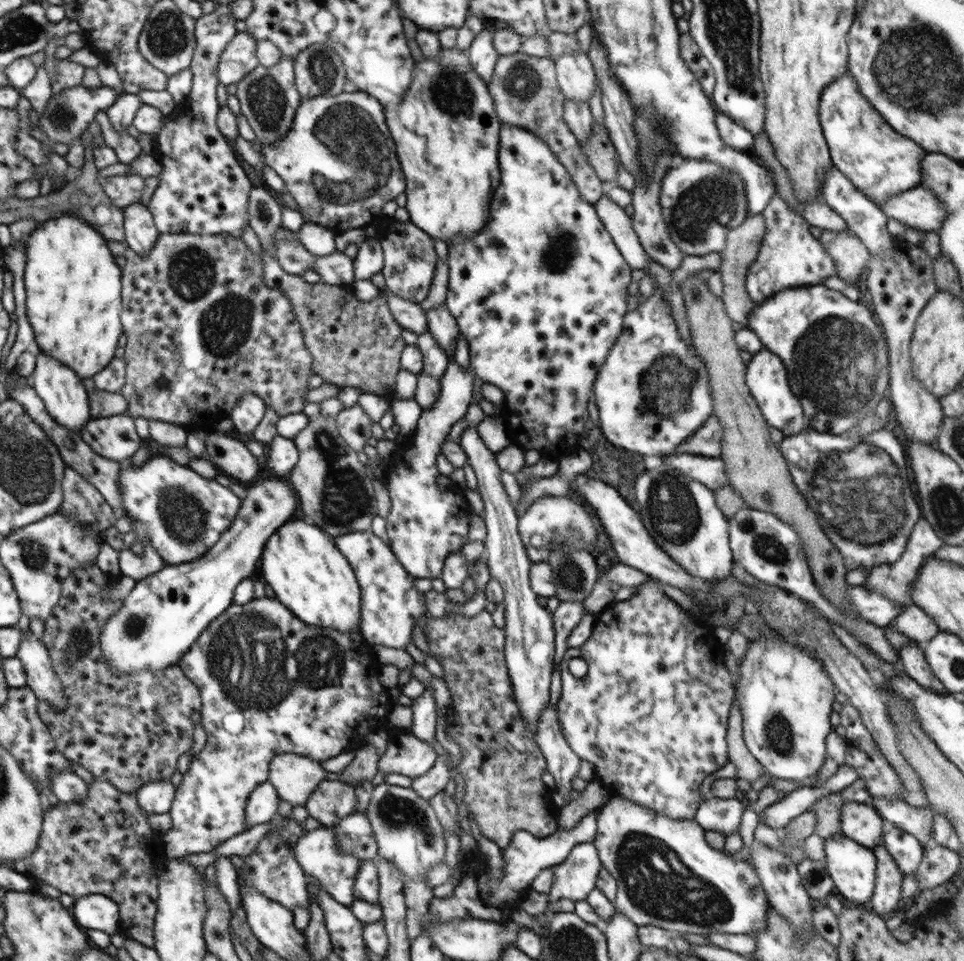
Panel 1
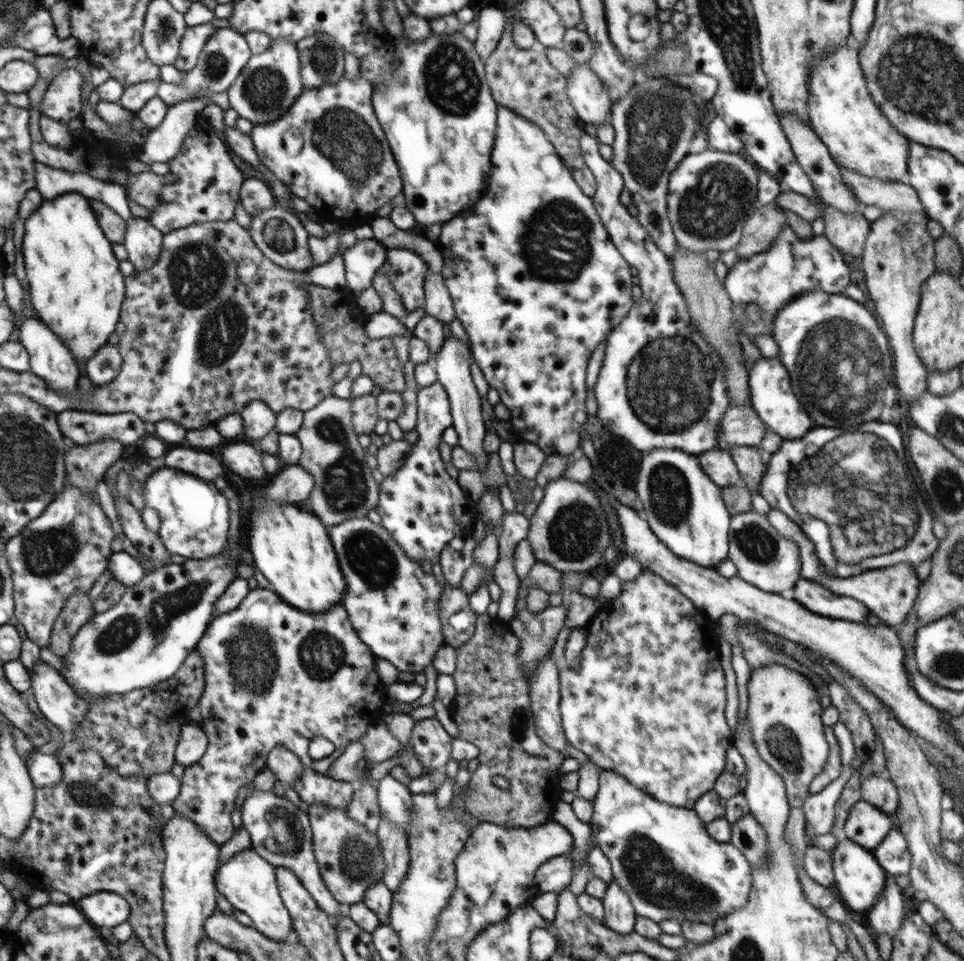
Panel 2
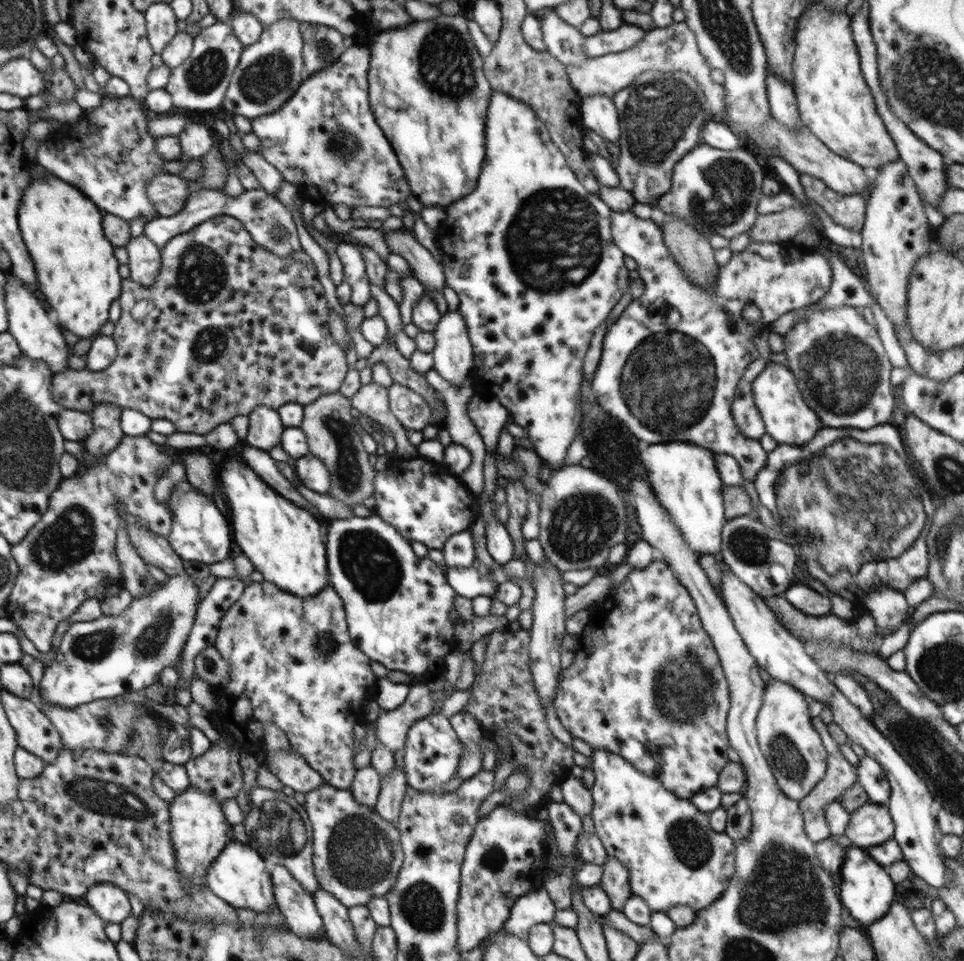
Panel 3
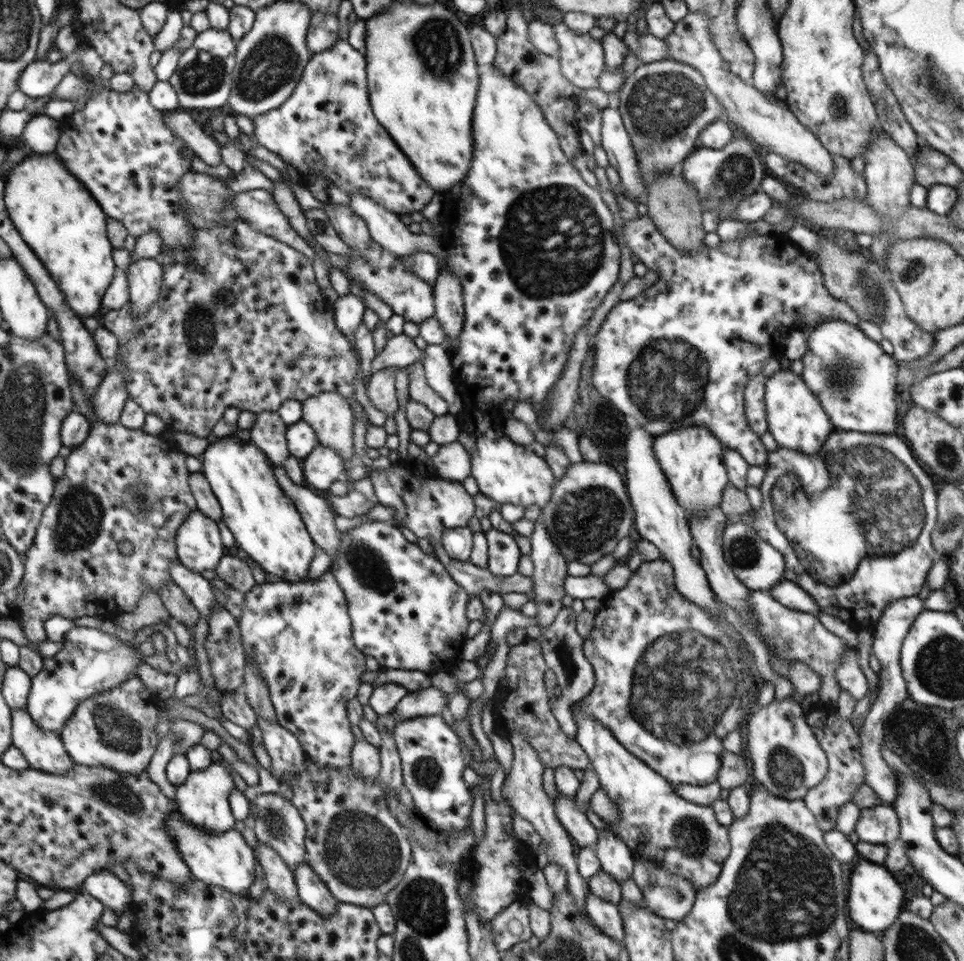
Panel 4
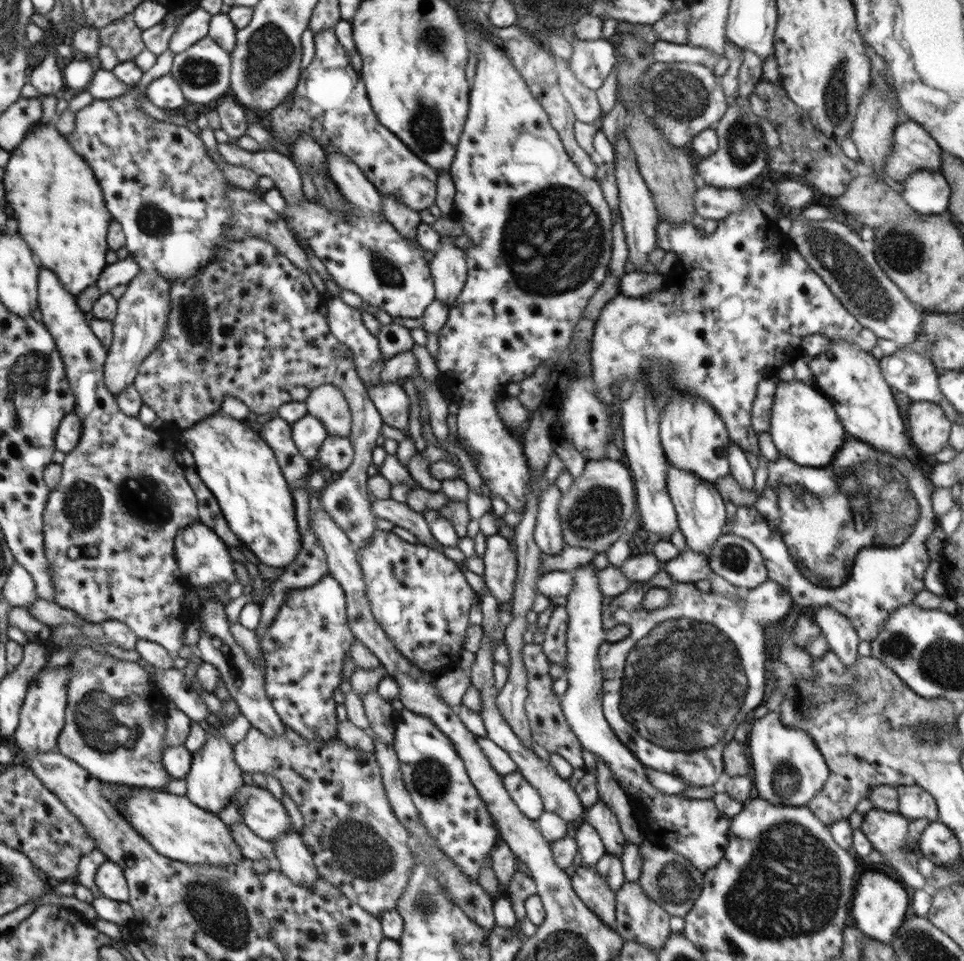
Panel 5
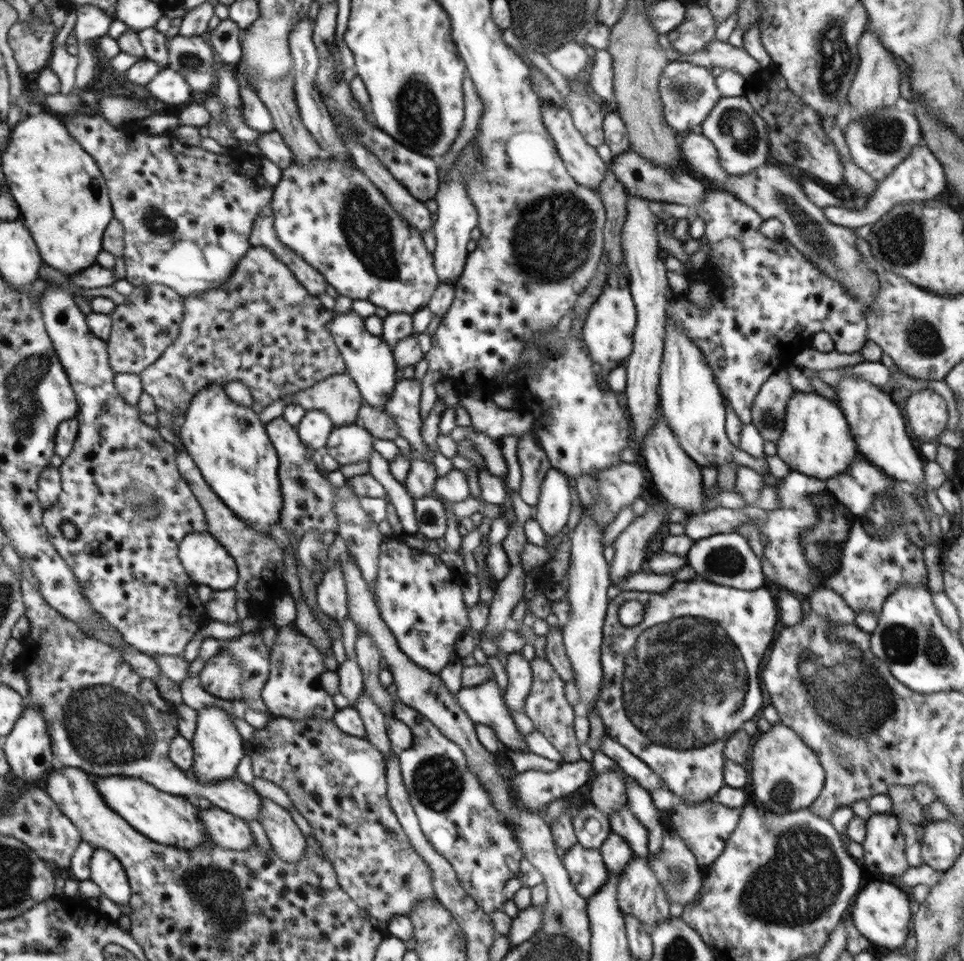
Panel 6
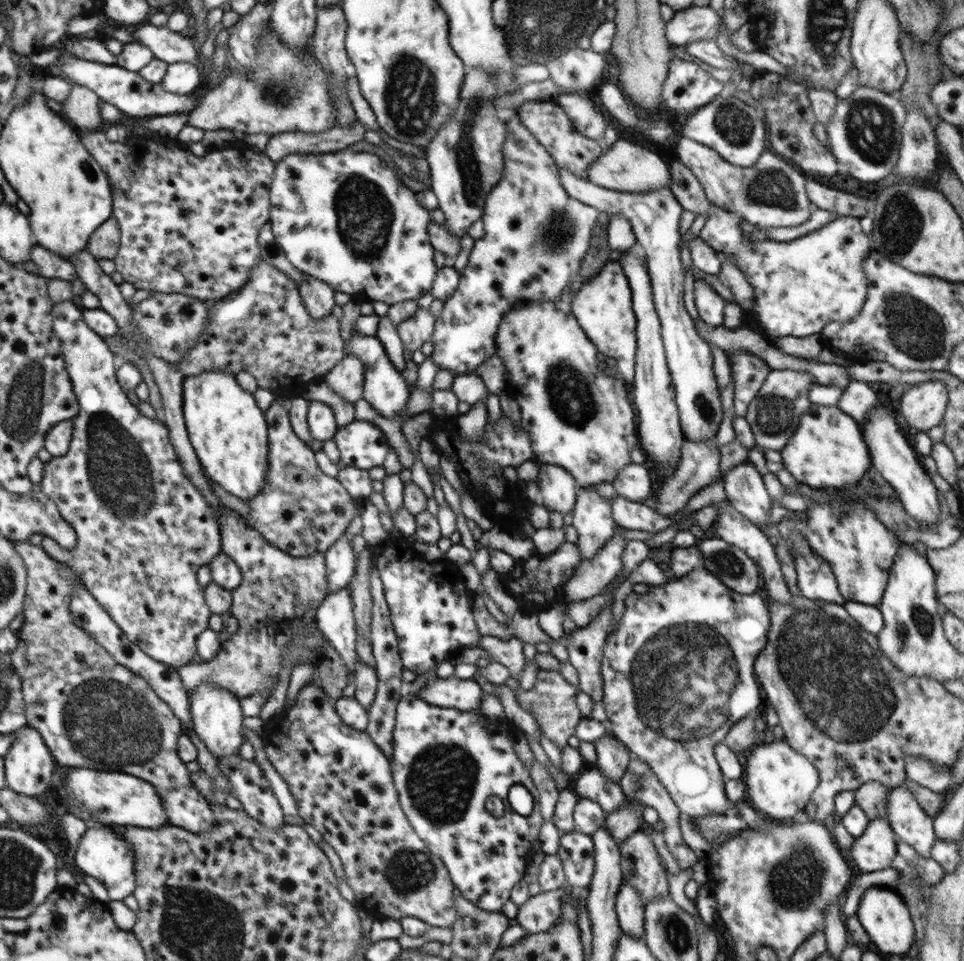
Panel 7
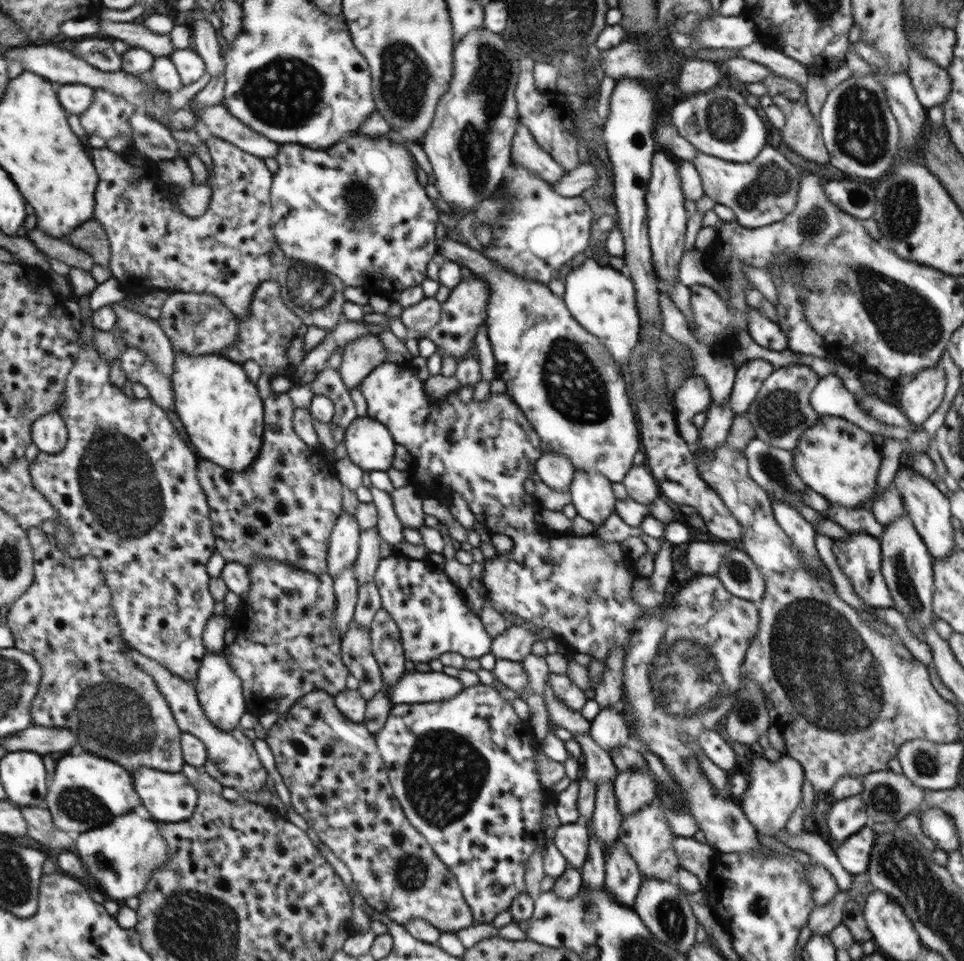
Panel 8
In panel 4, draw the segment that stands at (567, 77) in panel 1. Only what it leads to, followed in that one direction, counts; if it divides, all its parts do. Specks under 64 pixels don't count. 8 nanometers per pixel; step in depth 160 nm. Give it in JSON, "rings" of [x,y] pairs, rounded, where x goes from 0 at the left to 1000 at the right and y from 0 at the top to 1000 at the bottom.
{"rings":[[[639,112],[624,114],[623,152],[629,157],[632,171],[643,182],[647,204],[658,210],[662,205],[668,206],[671,195],[667,191],[665,181],[663,181],[661,157],[656,152],[651,136]]]}

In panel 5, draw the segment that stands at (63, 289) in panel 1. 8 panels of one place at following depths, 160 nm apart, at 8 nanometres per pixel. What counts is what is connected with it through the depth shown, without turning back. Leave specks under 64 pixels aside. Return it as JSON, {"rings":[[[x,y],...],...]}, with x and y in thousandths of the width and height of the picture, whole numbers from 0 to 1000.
{"rings":[[[43,129],[29,137],[23,148],[12,156],[3,189],[5,208],[12,216],[11,233],[26,252],[30,254],[43,277],[56,282],[73,304],[83,306],[91,298],[98,298],[104,284],[110,279],[112,256],[110,241],[116,233],[116,225],[110,216],[108,203],[91,168],[81,160],[68,144],[56,133]]]}

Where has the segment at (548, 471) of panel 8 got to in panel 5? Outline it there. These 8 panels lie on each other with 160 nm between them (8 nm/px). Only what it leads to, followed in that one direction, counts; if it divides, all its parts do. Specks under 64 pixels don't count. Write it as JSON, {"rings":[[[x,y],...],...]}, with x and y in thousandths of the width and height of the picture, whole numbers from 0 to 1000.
{"rings":[[[576,505],[567,506],[560,514],[553,559],[564,580],[580,576],[585,570],[581,520],[583,520],[583,512]]]}

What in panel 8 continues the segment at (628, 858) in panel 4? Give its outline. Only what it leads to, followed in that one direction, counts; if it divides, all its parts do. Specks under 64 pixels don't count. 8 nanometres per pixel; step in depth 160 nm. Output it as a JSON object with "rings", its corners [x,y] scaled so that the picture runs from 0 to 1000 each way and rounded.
{"rings":[[[640,734],[622,737],[620,744],[613,749],[611,762],[618,774],[622,774],[632,785],[636,778],[649,775],[656,763]]]}

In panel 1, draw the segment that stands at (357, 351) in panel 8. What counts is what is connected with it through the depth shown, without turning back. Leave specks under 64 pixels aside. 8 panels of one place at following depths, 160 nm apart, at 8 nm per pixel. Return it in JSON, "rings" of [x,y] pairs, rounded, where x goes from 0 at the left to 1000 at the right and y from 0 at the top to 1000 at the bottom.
{"rings":[[[333,429],[324,432],[320,443],[304,456],[304,460],[310,479],[298,499],[309,517],[307,537],[330,547],[345,560],[364,553],[385,552],[386,540],[392,536],[387,499],[380,494],[371,471],[352,453],[348,433]]]}

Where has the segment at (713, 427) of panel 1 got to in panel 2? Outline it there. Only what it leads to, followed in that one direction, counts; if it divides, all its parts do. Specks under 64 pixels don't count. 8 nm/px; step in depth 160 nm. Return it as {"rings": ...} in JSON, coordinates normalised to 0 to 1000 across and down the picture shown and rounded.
{"rings":[[[759,420],[750,431],[746,443],[748,464],[744,468],[755,469],[766,464],[785,465],[793,456],[789,435],[779,420]]]}

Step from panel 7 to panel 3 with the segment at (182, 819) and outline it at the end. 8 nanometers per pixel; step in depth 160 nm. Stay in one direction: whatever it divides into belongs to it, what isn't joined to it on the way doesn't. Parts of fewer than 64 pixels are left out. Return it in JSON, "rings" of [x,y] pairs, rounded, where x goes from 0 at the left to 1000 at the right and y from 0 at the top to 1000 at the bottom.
{"rings":[[[293,900],[281,907],[284,932],[301,969],[309,976],[332,975],[337,972],[336,959],[326,933]]]}

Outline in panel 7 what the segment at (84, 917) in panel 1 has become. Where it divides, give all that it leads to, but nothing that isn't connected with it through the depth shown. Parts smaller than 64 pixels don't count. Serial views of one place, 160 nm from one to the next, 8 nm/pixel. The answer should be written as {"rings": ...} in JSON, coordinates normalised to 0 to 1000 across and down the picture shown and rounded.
{"rings":[[[104,860],[89,863],[83,873],[77,897],[89,911],[101,914],[110,923],[115,938],[127,938],[141,928],[141,889],[138,889],[138,880],[134,880],[134,876],[116,862]]]}

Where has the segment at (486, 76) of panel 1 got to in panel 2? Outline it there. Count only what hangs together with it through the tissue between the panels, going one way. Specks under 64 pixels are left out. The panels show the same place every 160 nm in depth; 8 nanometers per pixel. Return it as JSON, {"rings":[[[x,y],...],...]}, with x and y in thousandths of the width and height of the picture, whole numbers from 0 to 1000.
{"rings":[[[513,4],[502,6],[497,15],[496,21],[492,22],[494,44],[492,49],[496,53],[499,62],[502,65],[517,49],[521,41],[523,27],[525,27],[526,16]]]}

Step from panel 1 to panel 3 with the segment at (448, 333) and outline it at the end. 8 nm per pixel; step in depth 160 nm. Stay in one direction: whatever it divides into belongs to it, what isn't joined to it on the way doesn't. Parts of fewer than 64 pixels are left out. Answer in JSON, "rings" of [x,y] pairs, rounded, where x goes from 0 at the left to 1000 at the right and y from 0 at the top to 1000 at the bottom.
{"rings":[[[405,239],[398,242],[398,246],[405,263],[423,272],[430,287],[441,300],[461,300],[460,277],[432,250],[432,246],[412,239]]]}

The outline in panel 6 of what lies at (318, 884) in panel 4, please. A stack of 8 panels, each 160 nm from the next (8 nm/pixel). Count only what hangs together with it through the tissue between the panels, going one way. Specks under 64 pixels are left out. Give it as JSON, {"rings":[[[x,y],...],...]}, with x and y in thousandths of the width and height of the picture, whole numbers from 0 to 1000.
{"rings":[[[273,830],[270,844],[272,857],[285,889],[297,897],[309,897],[317,884],[317,870],[299,843]]]}

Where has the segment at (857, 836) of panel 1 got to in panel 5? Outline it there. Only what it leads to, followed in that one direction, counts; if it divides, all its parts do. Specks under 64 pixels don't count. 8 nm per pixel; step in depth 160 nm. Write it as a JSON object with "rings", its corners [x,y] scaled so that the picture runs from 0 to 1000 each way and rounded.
{"rings":[[[905,842],[895,848],[892,864],[904,876],[907,886],[916,889],[919,905],[932,907],[930,914],[944,926],[962,924],[960,914],[943,897],[936,886],[944,852],[932,845]]]}

